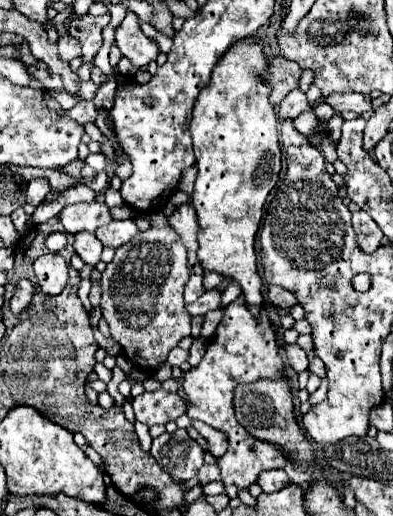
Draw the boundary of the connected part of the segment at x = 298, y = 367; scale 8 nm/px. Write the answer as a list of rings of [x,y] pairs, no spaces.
[[[296,343],[294,345],[286,345],[286,357],[288,357],[290,367],[296,373],[302,373],[302,371],[308,369],[308,357],[306,357],[306,353]]]

